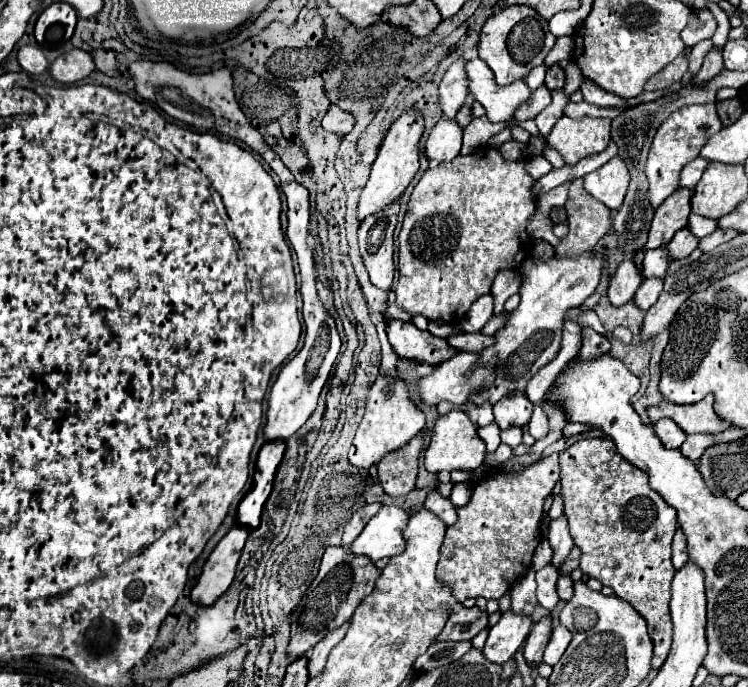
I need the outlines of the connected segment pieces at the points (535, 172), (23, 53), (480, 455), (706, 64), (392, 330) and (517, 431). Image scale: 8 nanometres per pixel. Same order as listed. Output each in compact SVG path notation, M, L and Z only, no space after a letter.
M533 156L533 158L527 160L527 172L529 172L535 180L539 180L541 176L545 176L545 174L551 172L551 170L553 170L553 164L551 164L549 160L545 160L543 156Z
M23 46L23 48L19 50L17 58L19 58L19 64L23 66L23 70L29 72L29 74L41 74L41 72L45 72L47 66L49 66L43 50L37 48L37 46Z
M453 410L441 416L433 428L431 444L425 452L425 468L433 474L439 472L453 472L453 470L467 470L473 472L485 460L485 442L477 434L477 426L469 420L469 416L461 410Z
M713 46L713 48L707 52L707 56L705 56L705 60L703 60L703 66L701 66L699 74L695 74L695 76L693 76L693 82L707 82L707 80L711 80L715 74L719 74L721 70L723 70L721 48Z
M387 320L387 334L397 356L415 362L437 366L459 354L459 350L449 346L445 338L437 338L431 332L423 332L409 322Z
M511 426L511 428L507 428L507 430L501 432L501 442L507 444L507 446L511 446L511 448L515 448L515 446L521 444L521 434L523 434L521 428Z

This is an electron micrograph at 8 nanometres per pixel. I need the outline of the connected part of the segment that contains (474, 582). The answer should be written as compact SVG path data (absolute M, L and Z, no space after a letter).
M557 456L541 458L519 474L505 470L491 472L483 482L475 484L469 504L457 510L459 522L447 528L437 572L441 580L453 586L459 602L477 596L499 600L527 572L541 540L537 536L545 498L559 480Z

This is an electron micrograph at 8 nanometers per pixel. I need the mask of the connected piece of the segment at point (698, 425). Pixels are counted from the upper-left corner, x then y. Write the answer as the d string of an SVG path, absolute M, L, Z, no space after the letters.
M709 394L701 402L689 404L689 406L677 406L677 404L671 404L665 400L659 406L649 406L647 416L649 416L651 424L655 424L661 418L671 418L687 434L697 434L697 432L717 434L717 432L729 428L729 424L717 418L717 414L713 410L713 398L715 396Z

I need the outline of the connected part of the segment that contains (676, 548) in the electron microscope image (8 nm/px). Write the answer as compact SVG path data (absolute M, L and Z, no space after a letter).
M681 530L675 532L675 538L673 538L673 566L675 570L683 568L687 564L687 542L685 542L685 536Z

